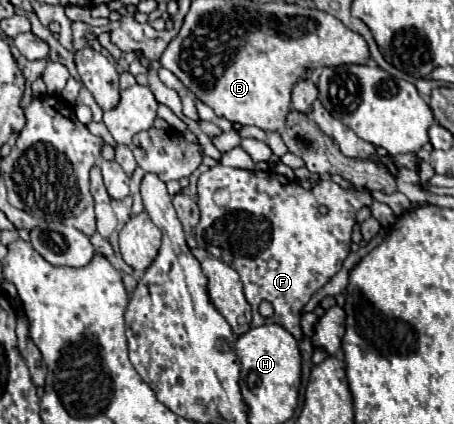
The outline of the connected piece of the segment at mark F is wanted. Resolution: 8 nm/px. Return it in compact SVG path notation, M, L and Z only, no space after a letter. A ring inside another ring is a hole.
M216 164L198 178L200 222L194 228L194 238L200 248L208 250L218 260L224 260L240 274L246 300L252 306L252 326L280 324L296 340L302 340L300 312L312 294L322 288L336 272L340 272L342 262L350 254L350 234L352 226L356 224L356 214L368 204L372 204L372 196L368 192L342 188L332 180L318 180L310 190L304 190L300 184L290 182L272 170L256 172ZM320 204L328 208L328 214L318 212ZM262 300L268 300L274 306L272 318L262 318L258 314Z

